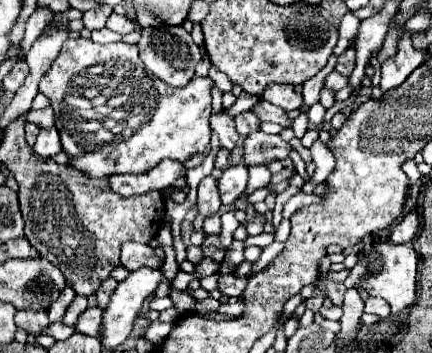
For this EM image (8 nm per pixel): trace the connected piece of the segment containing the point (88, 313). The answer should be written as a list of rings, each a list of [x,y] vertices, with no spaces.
[[[92,307],[92,309],[86,309],[76,325],[74,325],[74,331],[76,333],[84,333],[84,335],[92,335],[92,337],[98,337],[98,321],[102,321],[102,309],[98,307]]]

